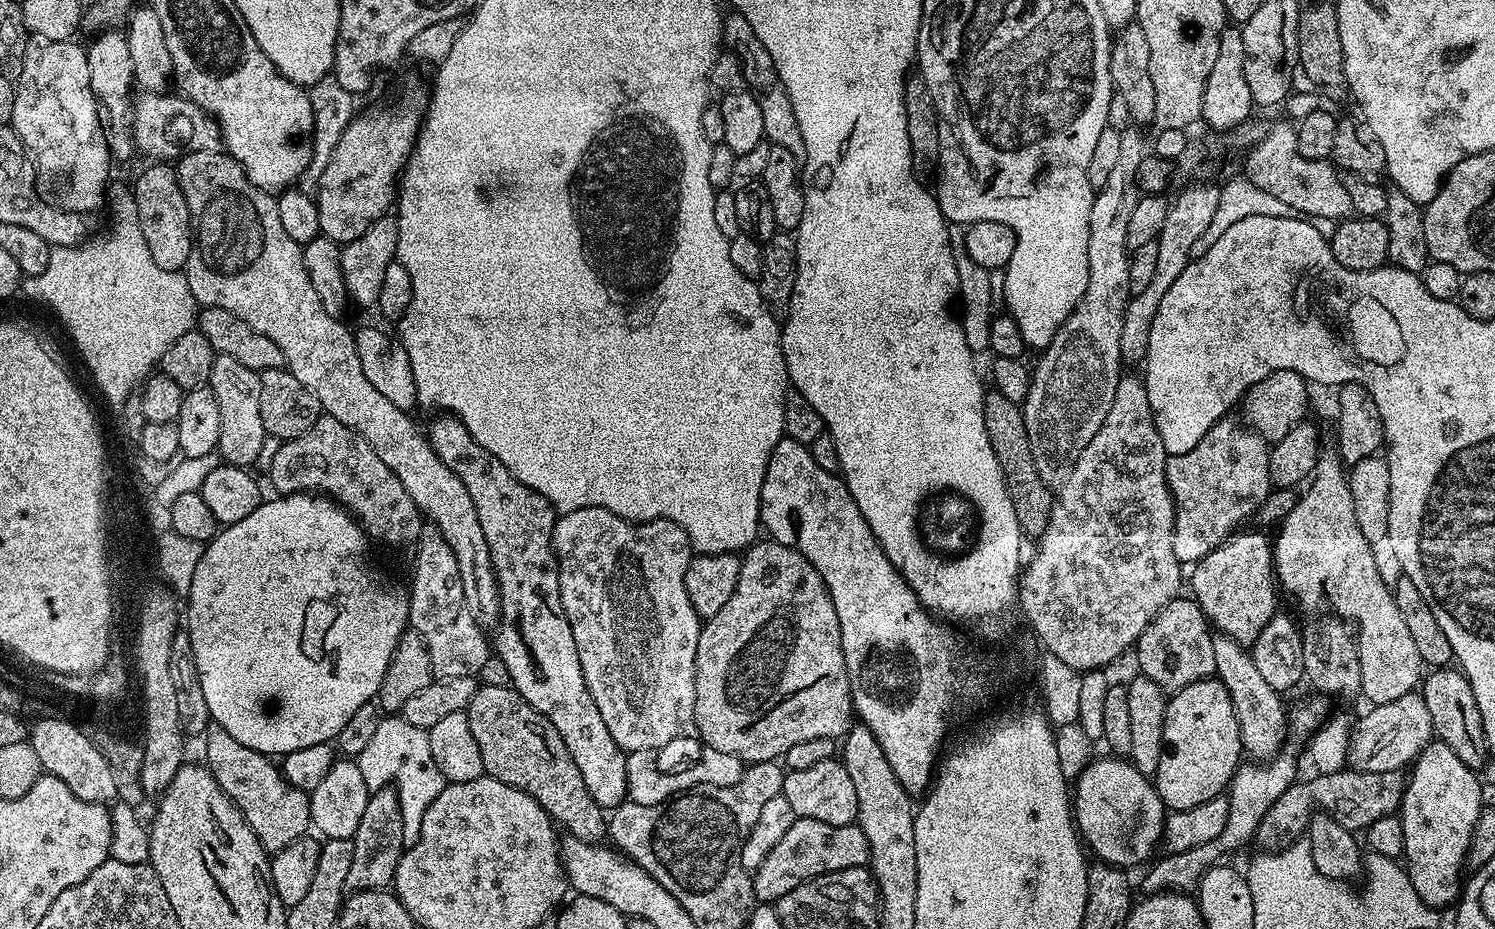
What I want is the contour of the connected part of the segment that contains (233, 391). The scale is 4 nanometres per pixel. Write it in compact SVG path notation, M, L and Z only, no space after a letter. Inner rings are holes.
M217 356L210 370L207 387L212 389L214 398L218 398L218 429L219 459L226 464L239 468L255 465L262 451L265 438L262 426L262 382L260 373L242 366L242 362L234 362L234 358Z

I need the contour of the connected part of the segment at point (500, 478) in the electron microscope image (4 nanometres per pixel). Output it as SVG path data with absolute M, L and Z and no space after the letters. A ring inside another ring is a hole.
M440 414L436 421L426 428L426 439L442 458L446 466L470 490L470 498L474 498L474 510L478 510L478 522L482 522L482 534L486 534L486 546L490 546L490 562L496 571L496 585L500 587L500 618L495 625L494 652L506 662L509 670L511 687L534 710L541 712L562 734L566 742L566 750L570 750L574 766L582 774L582 782L586 782L586 790L590 790L590 798L598 802L605 810L617 808L625 803L628 786L626 784L626 762L628 753L610 738L610 730L606 730L606 722L602 722L602 714L598 714L598 706L594 706L592 692L586 686L586 678L582 674L582 666L578 662L578 646L574 646L574 634L570 630L570 622L562 610L560 583L558 582L558 566L556 552L552 549L552 531L558 519L558 513L552 504L530 486L522 486L486 446L478 446L466 430L463 422L454 414Z

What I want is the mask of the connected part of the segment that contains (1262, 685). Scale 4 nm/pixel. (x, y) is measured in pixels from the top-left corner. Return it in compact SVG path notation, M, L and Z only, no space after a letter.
M1223 634L1213 635L1214 644L1214 666L1216 676L1226 686L1230 698L1234 702L1234 714L1238 718L1240 727L1240 743L1243 751L1248 752L1249 757L1264 762L1281 751L1286 736L1286 708L1281 693L1276 692L1262 679L1258 666L1254 666L1252 653L1247 647L1234 638Z

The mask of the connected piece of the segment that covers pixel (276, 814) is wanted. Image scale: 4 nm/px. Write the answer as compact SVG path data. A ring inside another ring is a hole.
M215 722L209 723L202 743L203 763L218 782L218 786L222 786L224 793L234 802L234 806L238 806L238 810L269 854L282 851L309 831L312 819L309 793L290 788L273 757L265 756L258 750L250 750L250 746L242 746Z

